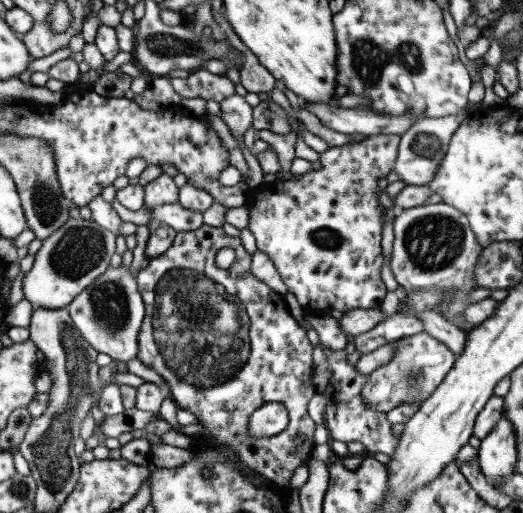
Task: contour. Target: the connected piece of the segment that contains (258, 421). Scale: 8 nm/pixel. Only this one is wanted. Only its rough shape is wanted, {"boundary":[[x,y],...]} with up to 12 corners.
{"boundary":[[269,402],[247,420],[248,435],[275,437],[288,424],[280,403]]}

